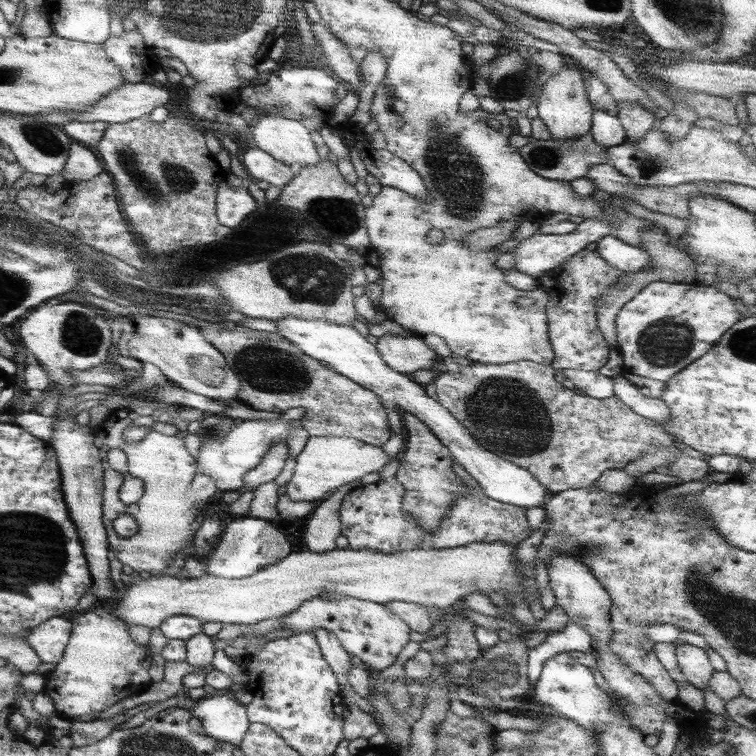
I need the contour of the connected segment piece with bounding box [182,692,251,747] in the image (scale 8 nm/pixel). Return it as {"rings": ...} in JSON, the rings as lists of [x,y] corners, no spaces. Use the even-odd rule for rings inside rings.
{"rings":[[[230,692],[189,701],[182,706],[184,708],[188,708],[191,716],[200,720],[203,732],[208,736],[234,747],[242,742],[251,723],[245,705],[234,700]]]}

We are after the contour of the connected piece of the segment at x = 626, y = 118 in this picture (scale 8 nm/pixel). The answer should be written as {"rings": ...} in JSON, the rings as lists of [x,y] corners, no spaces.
{"rings":[[[629,102],[619,109],[617,117],[626,132],[624,142],[640,142],[656,120],[655,115],[649,110],[639,104],[630,104]]]}

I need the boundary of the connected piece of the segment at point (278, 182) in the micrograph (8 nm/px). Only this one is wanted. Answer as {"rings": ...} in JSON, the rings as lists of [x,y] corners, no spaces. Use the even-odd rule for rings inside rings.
{"rings":[[[256,147],[246,150],[240,161],[250,181],[268,182],[270,186],[277,186],[280,190],[296,173],[295,169],[278,162],[270,154]]]}

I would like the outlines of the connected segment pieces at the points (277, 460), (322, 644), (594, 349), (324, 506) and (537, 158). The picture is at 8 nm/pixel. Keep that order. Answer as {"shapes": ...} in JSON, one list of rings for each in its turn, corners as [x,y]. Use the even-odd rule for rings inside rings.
{"shapes":[[[[272,441],[260,462],[244,475],[244,488],[254,490],[262,484],[274,481],[288,457],[288,445],[284,441]]],[[[316,628],[311,634],[316,637],[322,656],[328,663],[328,666],[333,670],[342,694],[341,685],[349,685],[347,684],[347,674],[349,666],[352,664],[351,654],[340,644],[340,641],[332,632]]],[[[584,248],[564,264],[559,264],[556,268],[536,278],[537,288],[545,290],[549,296],[547,302],[548,334],[554,350],[551,368],[555,372],[570,369],[598,371],[608,362],[610,346],[605,342],[597,325],[596,301],[609,289],[611,284],[619,279],[622,273],[624,272],[612,268],[603,258],[600,258],[596,249],[587,251]]],[[[361,480],[343,485],[316,503],[299,533],[310,552],[320,554],[337,548],[336,538],[341,534],[340,504],[346,494],[350,494],[352,490],[362,485]]],[[[591,131],[580,138],[569,138],[568,140],[536,140],[530,138],[526,146],[519,149],[522,159],[528,166],[536,171],[536,174],[548,180],[570,182],[582,178],[589,166],[606,164],[608,160],[608,148],[598,145],[592,138]]]]}

